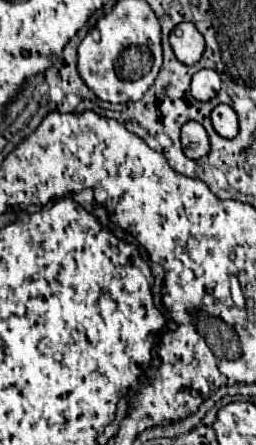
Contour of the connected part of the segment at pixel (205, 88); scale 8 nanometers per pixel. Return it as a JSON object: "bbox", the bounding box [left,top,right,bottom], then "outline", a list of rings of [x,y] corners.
{"bbox":[191,69,221,101],"outline":[[[201,69],[193,75],[191,81],[191,95],[197,101],[211,101],[217,97],[221,89],[221,79],[213,69]]]}

